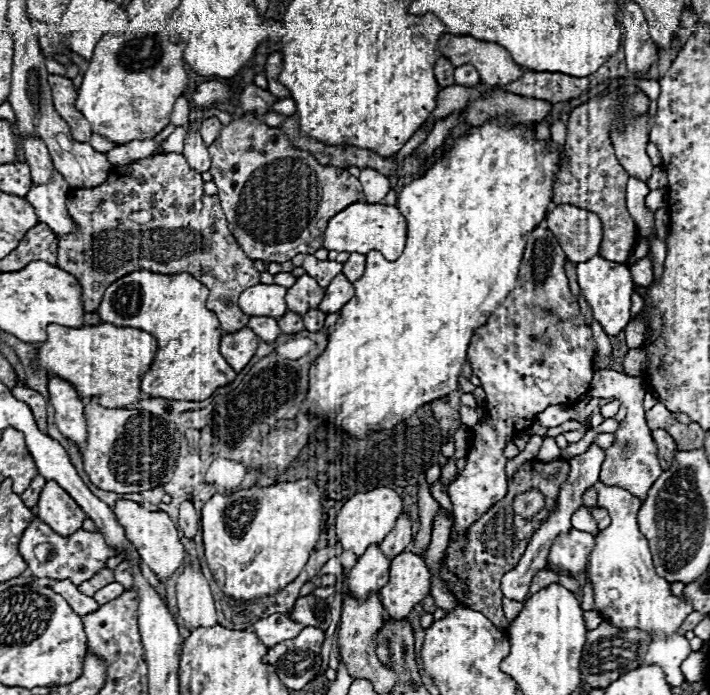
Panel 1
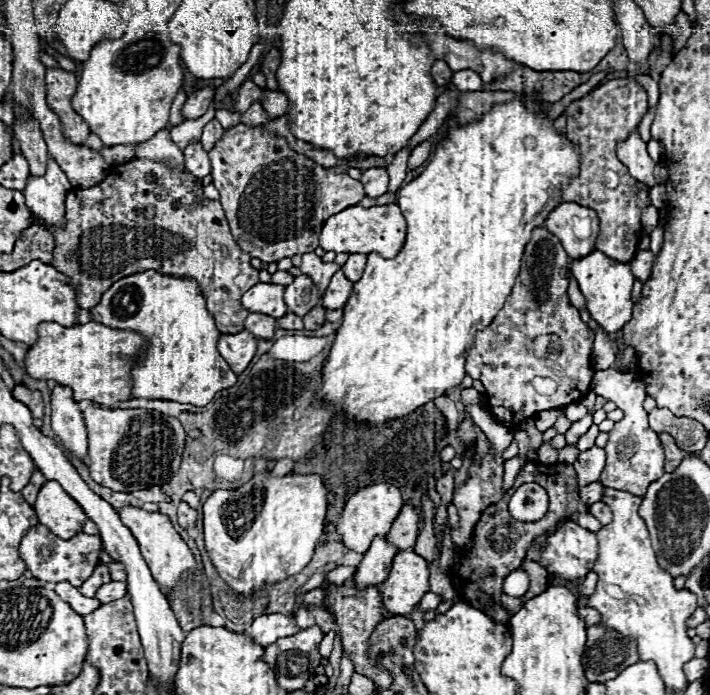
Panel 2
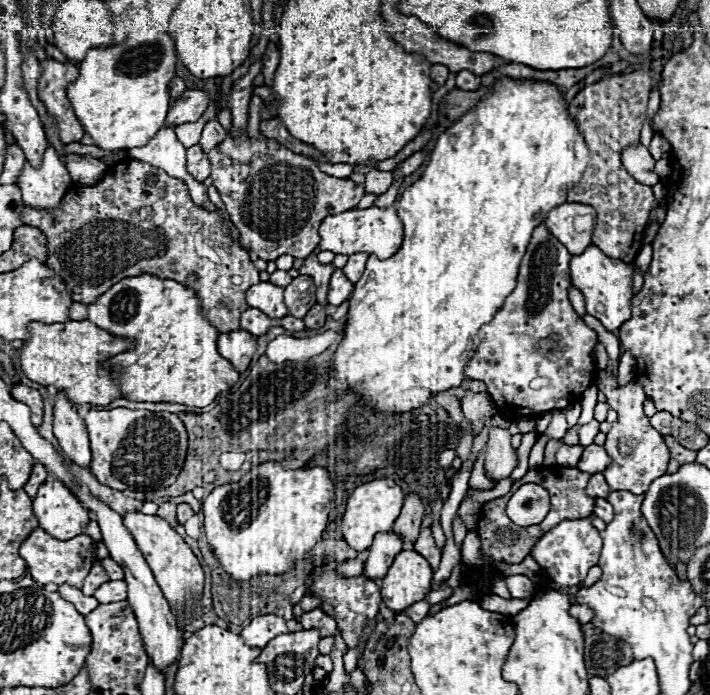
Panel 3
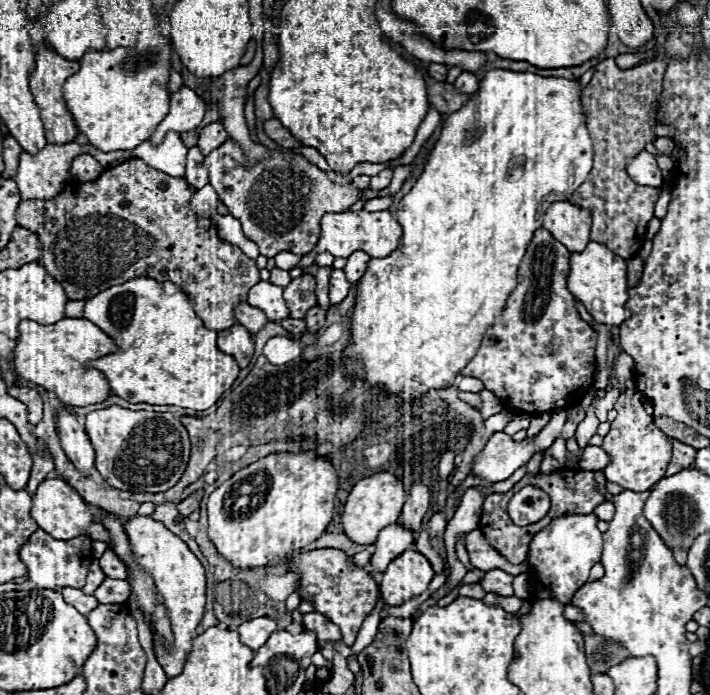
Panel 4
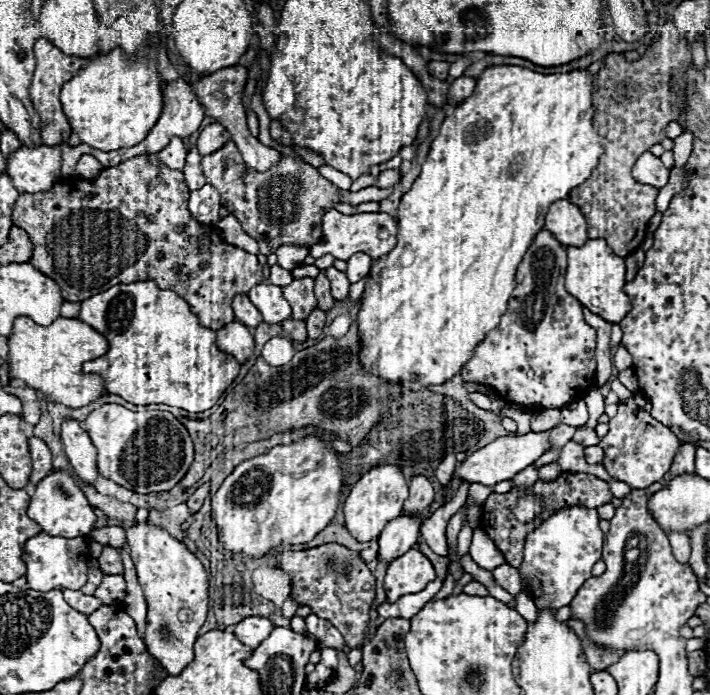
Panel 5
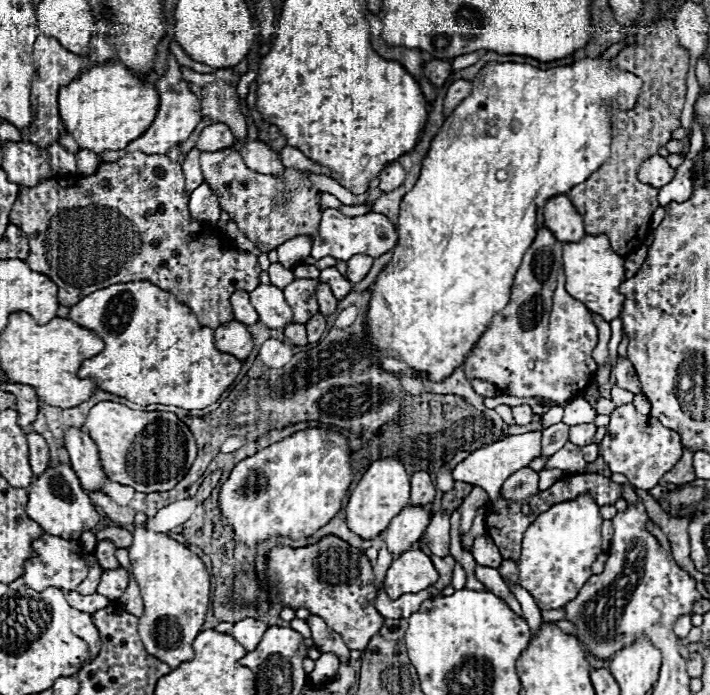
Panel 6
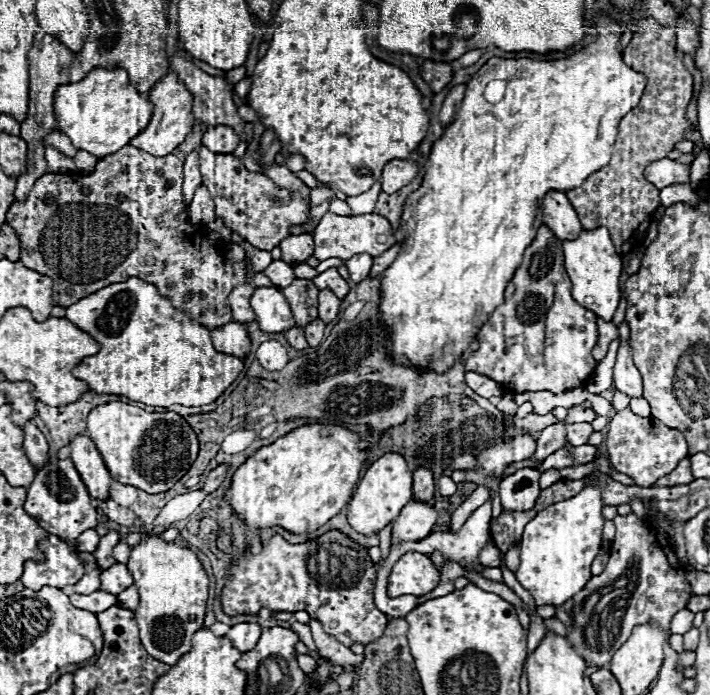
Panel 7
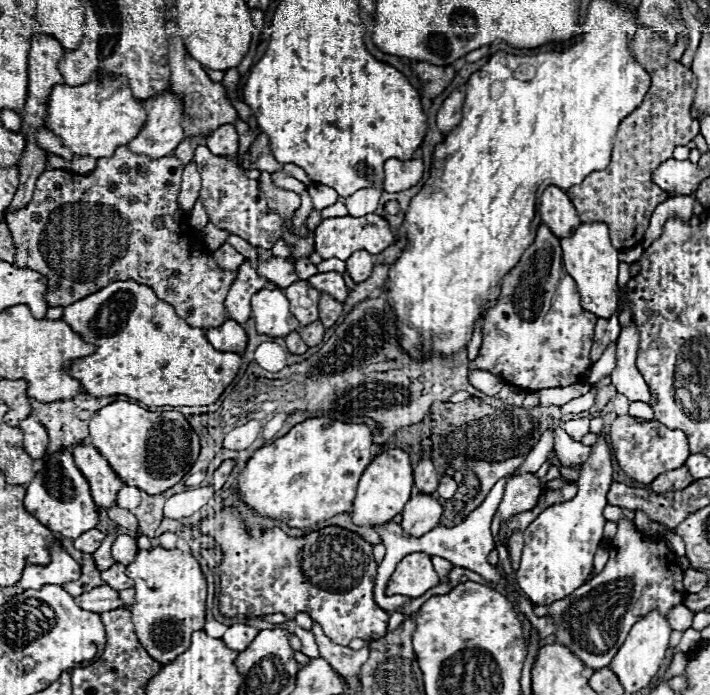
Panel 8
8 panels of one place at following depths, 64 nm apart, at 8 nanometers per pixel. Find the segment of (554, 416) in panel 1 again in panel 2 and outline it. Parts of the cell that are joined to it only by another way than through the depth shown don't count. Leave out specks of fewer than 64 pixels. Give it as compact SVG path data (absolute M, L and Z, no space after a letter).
M550 409L545 410L542 412L539 412L537 414L537 418L535 416L535 426L540 432L546 431L548 428L551 428L554 426L558 416L562 414L563 412L558 409Z

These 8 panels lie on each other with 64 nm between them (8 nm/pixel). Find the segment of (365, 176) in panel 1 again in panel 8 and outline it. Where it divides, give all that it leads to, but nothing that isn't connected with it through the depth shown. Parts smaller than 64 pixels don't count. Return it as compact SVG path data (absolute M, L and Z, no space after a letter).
M388 160L384 164L384 190L402 192L420 182L424 172L422 160Z

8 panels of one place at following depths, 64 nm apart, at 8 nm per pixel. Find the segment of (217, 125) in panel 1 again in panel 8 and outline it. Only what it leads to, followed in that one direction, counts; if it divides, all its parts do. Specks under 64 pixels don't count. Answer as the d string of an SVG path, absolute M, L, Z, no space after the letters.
M232 124L220 126L218 130L206 136L206 146L216 156L236 156L238 152L238 134Z

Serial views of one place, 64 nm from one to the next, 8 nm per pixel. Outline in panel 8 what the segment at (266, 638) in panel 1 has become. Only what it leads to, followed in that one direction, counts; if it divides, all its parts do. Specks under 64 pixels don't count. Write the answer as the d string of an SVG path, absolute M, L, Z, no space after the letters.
M234 624L226 630L226 634L222 636L222 640L226 642L228 648L232 650L246 650L246 646L250 646L250 642L254 642L254 638L258 636L258 630L254 626L246 626L246 624Z

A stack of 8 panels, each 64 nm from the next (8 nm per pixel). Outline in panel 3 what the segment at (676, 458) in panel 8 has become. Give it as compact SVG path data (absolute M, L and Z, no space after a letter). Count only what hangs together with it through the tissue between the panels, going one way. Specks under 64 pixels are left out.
M608 370L598 372L596 386L600 392L606 394L610 408L614 408L618 412L618 420L612 424L612 430L608 432L608 438L604 444L612 462L602 474L610 486L610 490L628 490L632 494L644 494L656 478L666 474L666 466L670 460L662 434L650 426L650 418L642 410L646 394L644 394L642 386L638 386L638 382L634 382L634 380L624 386L618 384L616 376Z

